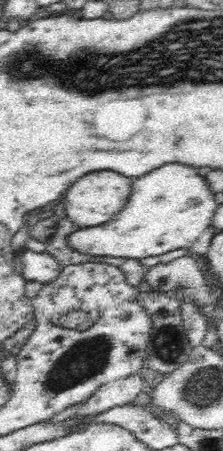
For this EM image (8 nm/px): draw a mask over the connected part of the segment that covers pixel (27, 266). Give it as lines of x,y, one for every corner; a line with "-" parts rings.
20,250
19,269
26,279
39,280
45,284
53,280
62,270
59,260
49,251

